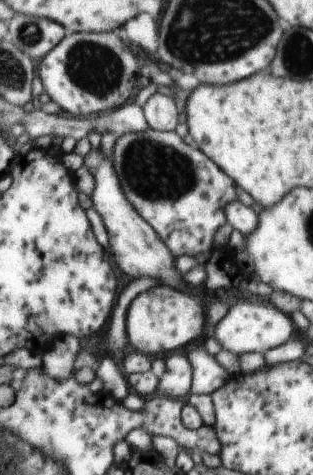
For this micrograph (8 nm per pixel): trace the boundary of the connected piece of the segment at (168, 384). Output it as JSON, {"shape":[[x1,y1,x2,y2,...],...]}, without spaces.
{"shape":[[170,354,164,362,164,373,160,376,160,393,168,398,184,400,190,391,192,368,185,356]]}

